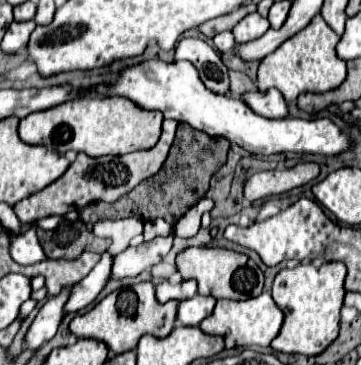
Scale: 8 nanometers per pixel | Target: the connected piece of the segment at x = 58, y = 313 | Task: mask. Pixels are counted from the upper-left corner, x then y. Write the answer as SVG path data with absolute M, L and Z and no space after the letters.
M66 287L56 297L50 297L42 305L38 317L34 319L34 323L26 335L26 349L40 349L46 341L50 341L56 335L62 319L66 317L66 311L64 311L66 297L70 297L70 287Z

